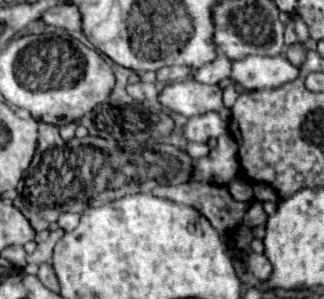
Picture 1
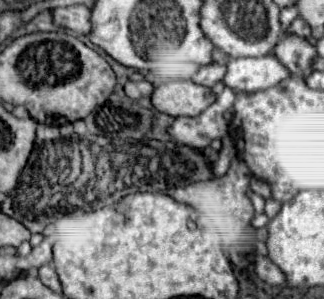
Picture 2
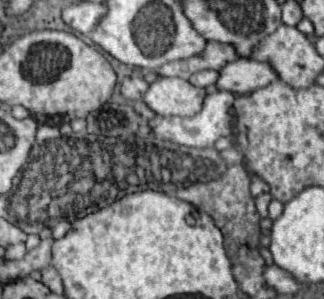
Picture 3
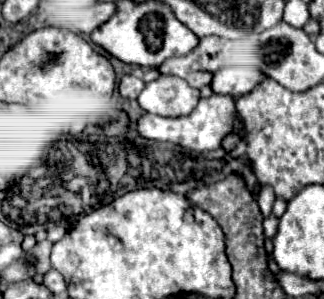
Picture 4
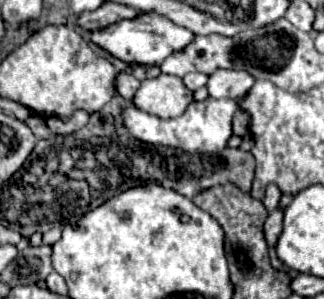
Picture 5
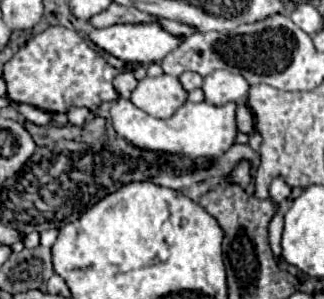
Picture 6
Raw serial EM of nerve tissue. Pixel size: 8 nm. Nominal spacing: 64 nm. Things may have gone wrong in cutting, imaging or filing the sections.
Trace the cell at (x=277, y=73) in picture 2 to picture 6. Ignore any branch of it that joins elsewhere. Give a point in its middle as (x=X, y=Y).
(x=219, y=89)

